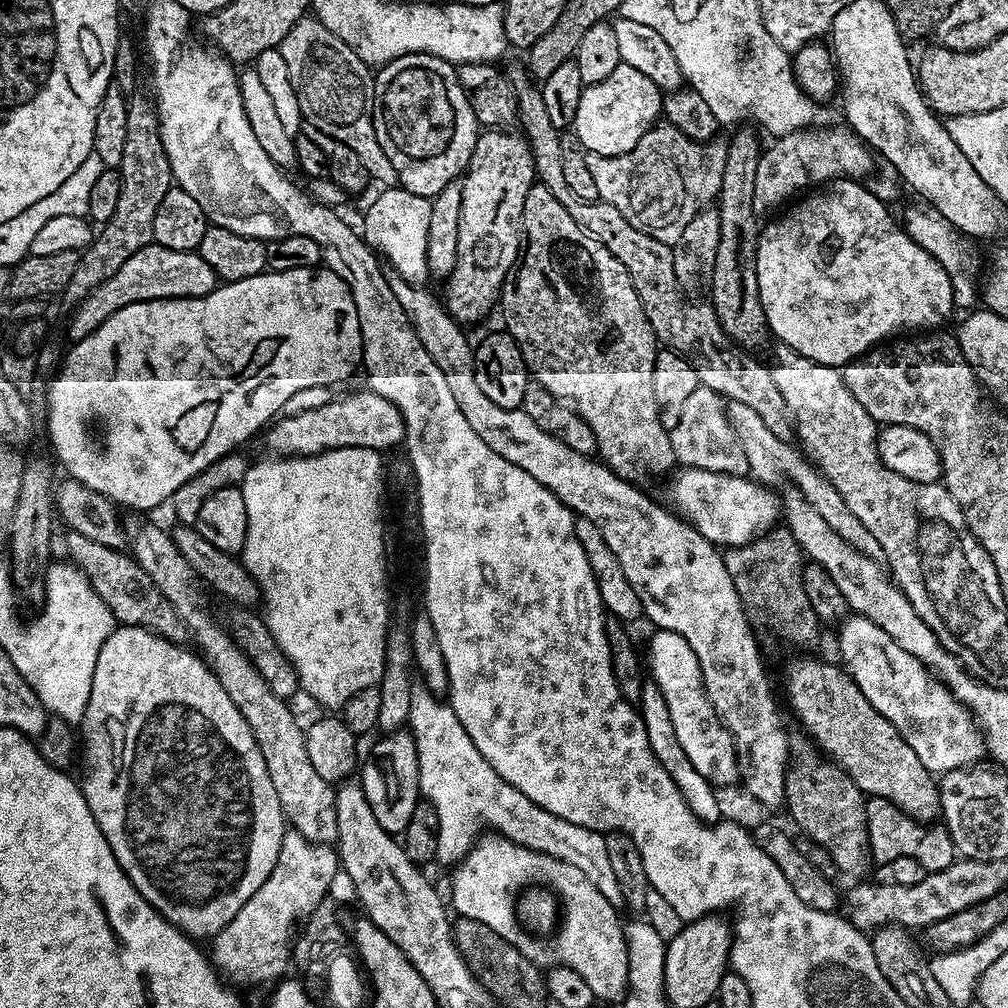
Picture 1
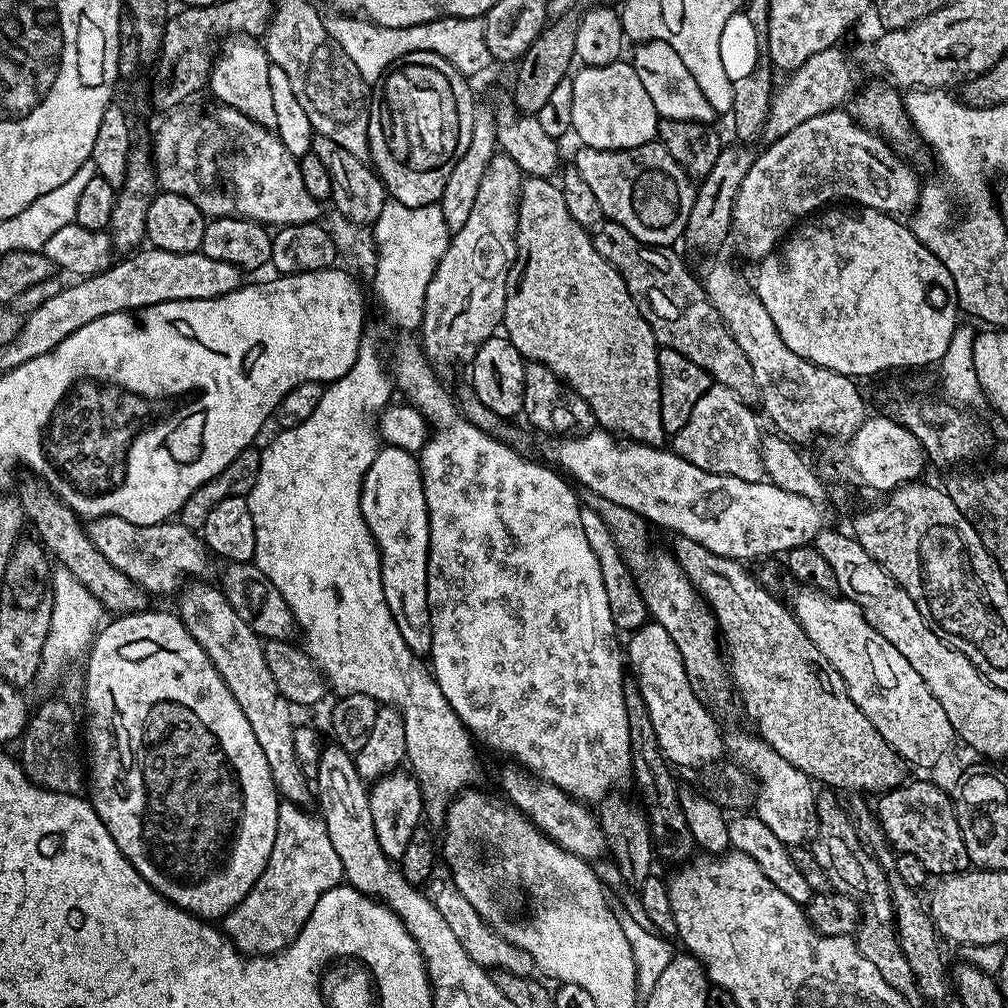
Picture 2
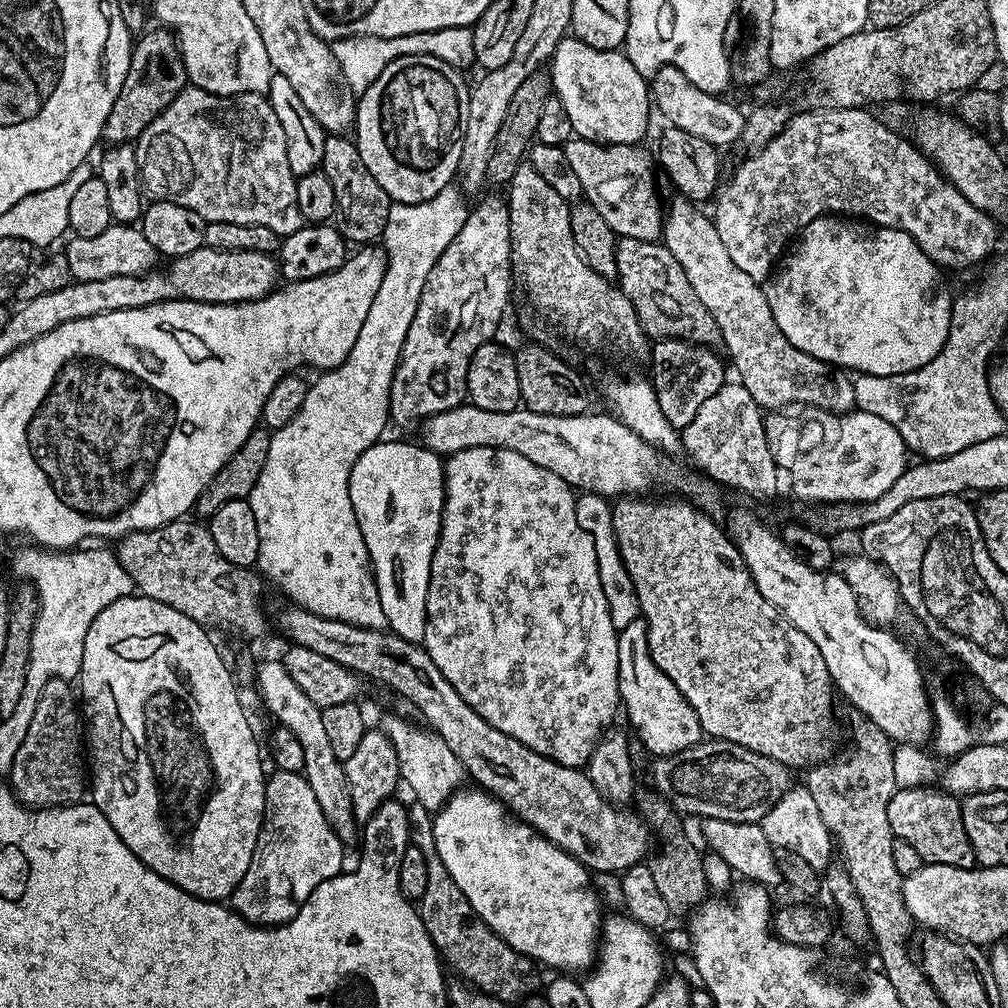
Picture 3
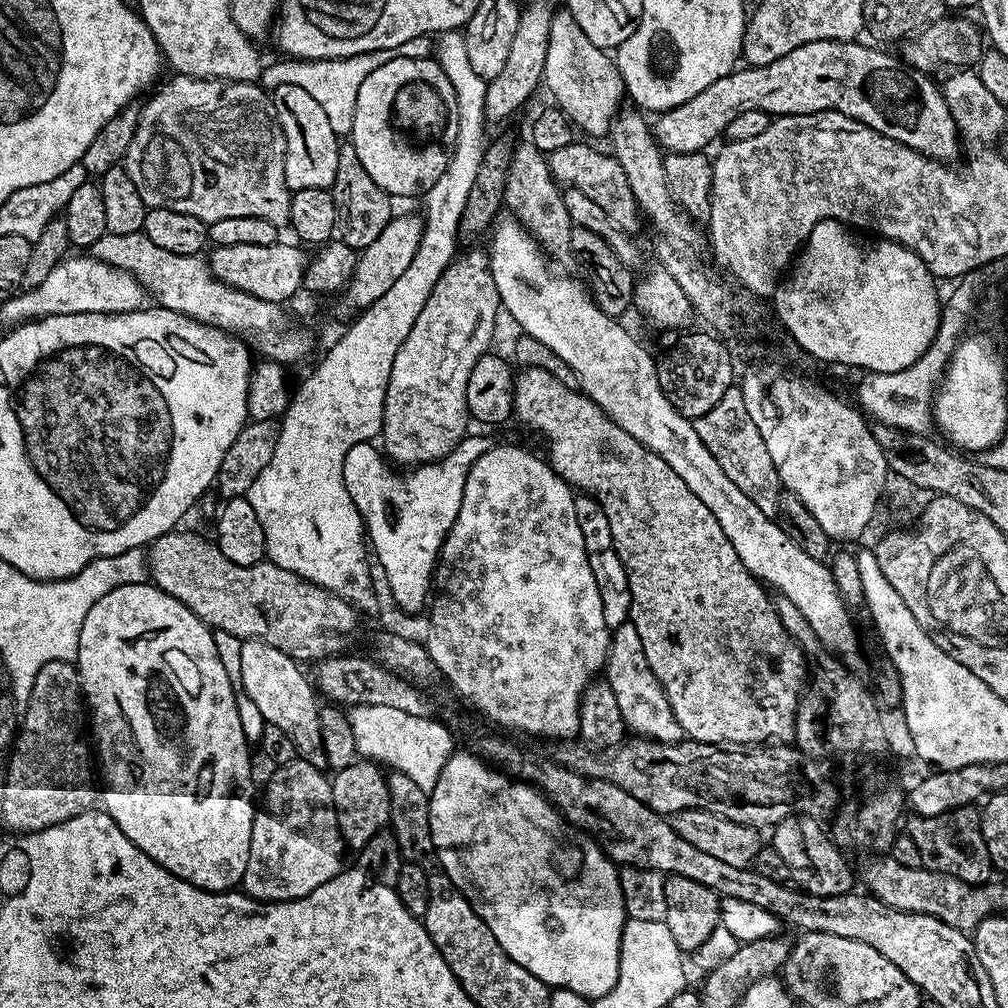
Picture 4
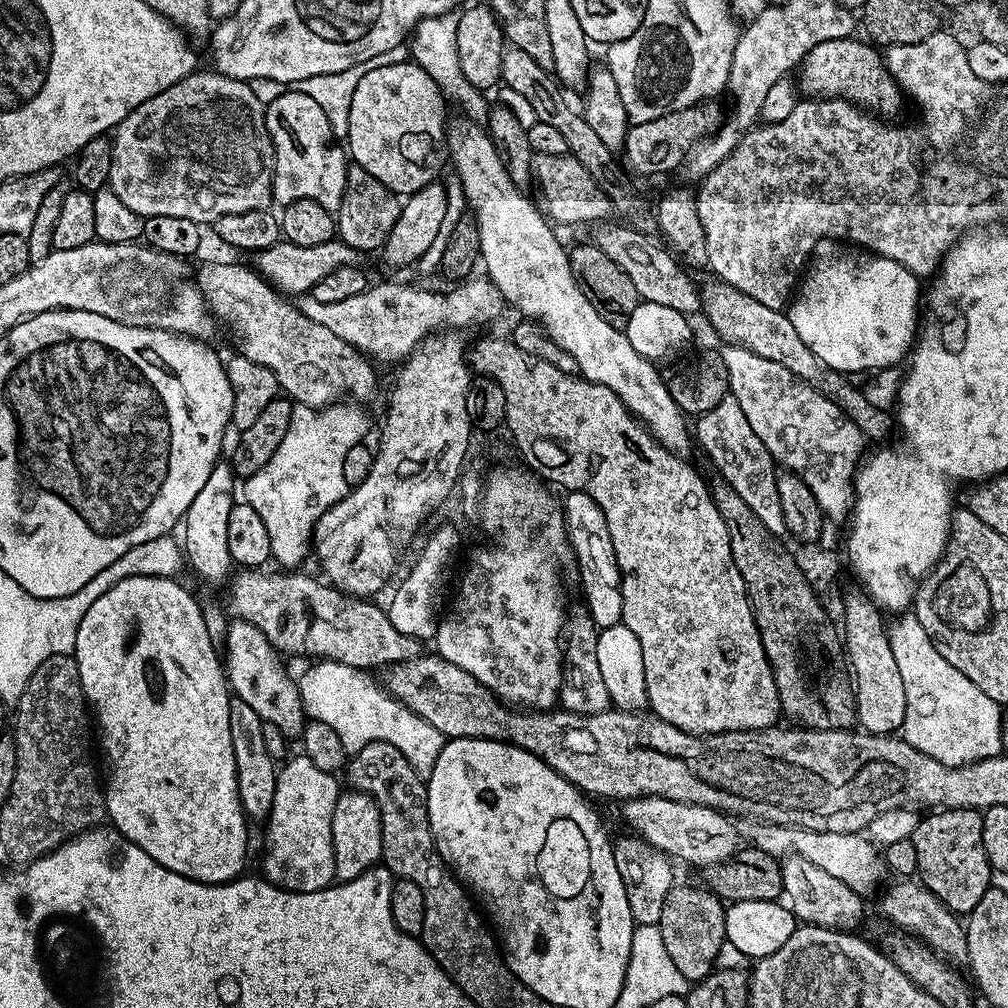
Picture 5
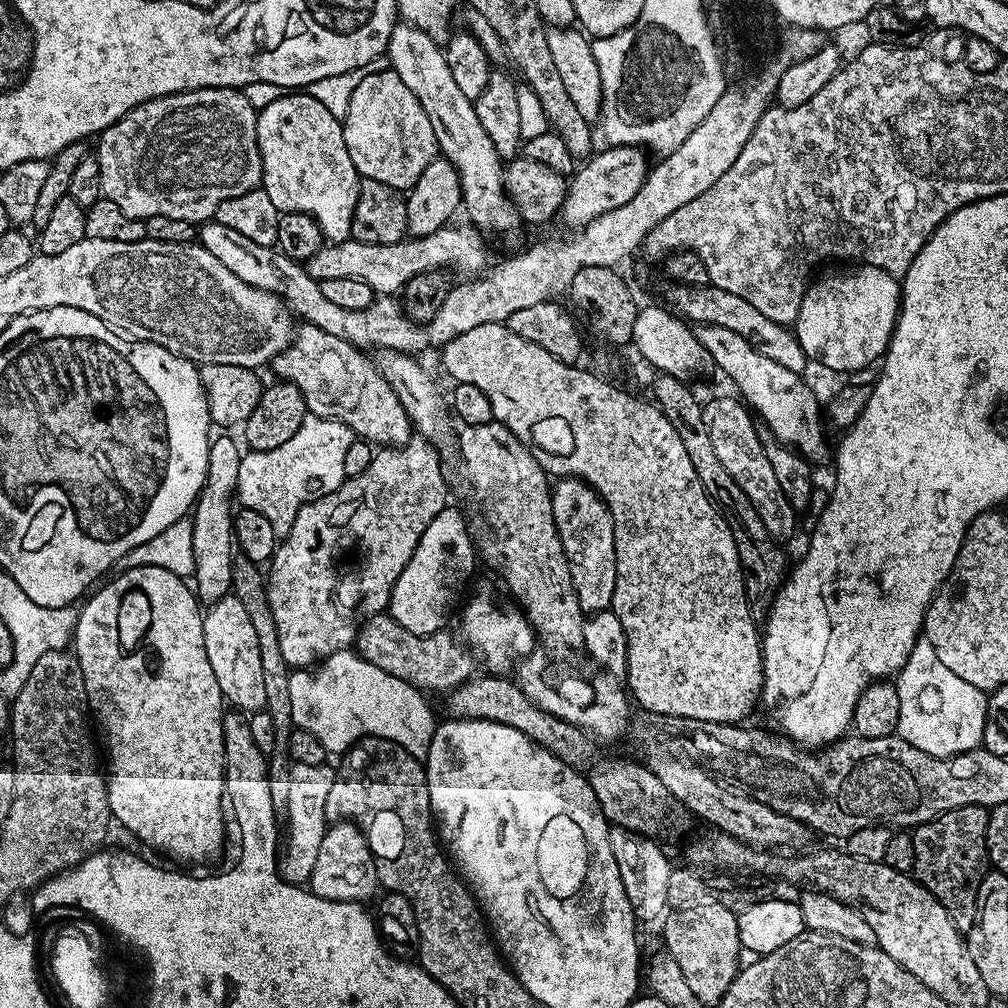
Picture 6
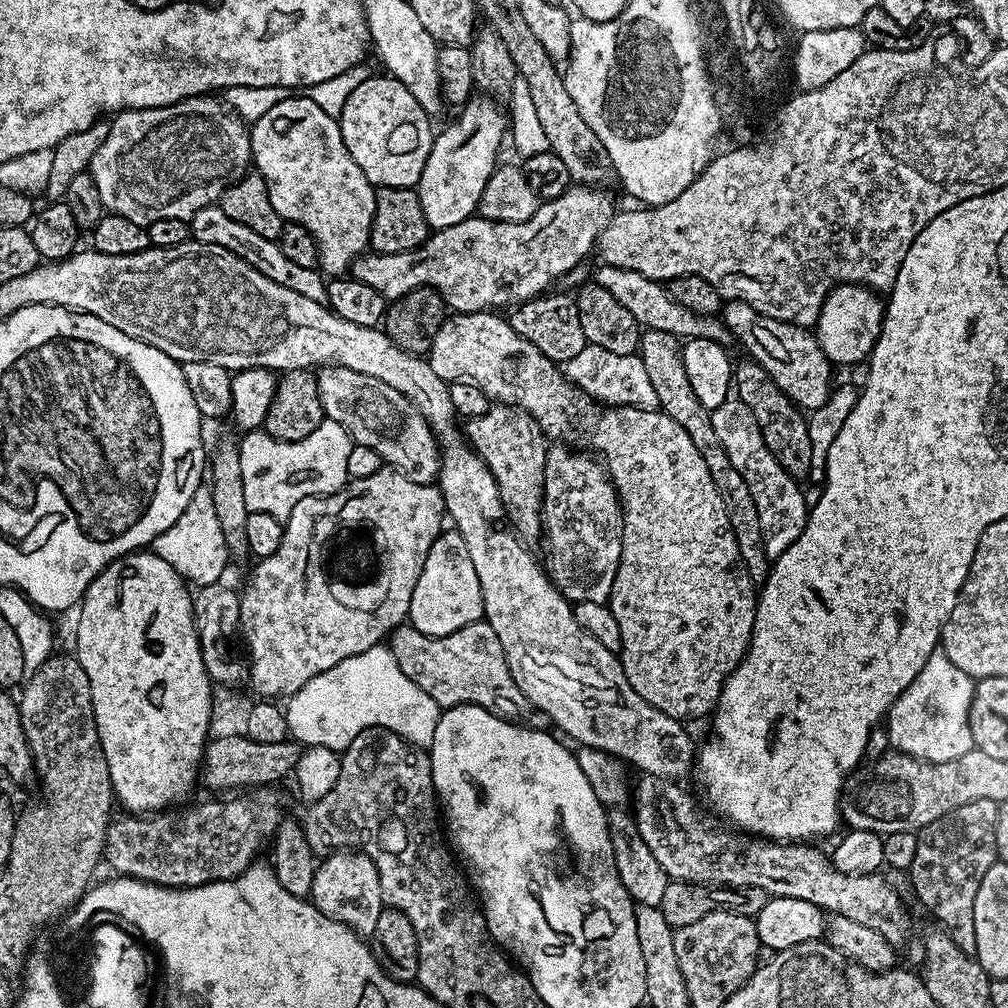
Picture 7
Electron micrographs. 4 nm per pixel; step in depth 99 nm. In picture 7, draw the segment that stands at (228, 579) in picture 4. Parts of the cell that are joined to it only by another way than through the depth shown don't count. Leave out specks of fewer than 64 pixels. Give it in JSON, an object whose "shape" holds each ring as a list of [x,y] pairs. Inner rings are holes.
{"shape":[[[481,618],[475,624],[467,624],[462,630],[445,636],[427,636],[422,634],[422,630],[405,622],[400,627],[392,629],[390,647],[398,666],[402,666],[402,674],[406,674],[406,678],[410,678],[414,686],[422,686],[422,690],[426,690],[426,694],[430,694],[430,698],[434,698],[434,702],[438,702],[441,709],[453,708],[459,704],[477,704],[506,720],[529,728],[544,730],[549,727],[548,715],[538,710],[530,702],[530,698],[526,698],[526,694],[518,690],[518,682],[514,682],[510,674],[510,666],[506,666],[506,654],[502,654],[502,642],[498,642],[498,634],[494,634],[487,620]]]}

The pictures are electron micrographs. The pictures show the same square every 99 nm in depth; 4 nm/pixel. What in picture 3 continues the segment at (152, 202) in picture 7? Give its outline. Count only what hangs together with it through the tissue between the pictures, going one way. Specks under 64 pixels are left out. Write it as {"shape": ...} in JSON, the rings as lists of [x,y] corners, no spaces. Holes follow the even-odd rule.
{"shape":[[[187,86],[181,90],[176,98],[148,126],[134,141],[140,183],[143,191],[152,200],[178,202],[178,206],[186,206],[186,210],[194,210],[194,214],[202,214],[208,223],[214,222],[242,222],[250,226],[270,226],[274,234],[281,238],[294,234],[294,230],[305,225],[302,214],[298,210],[298,194],[296,193],[296,175],[290,170],[290,162],[286,154],[286,133],[282,130],[282,122],[278,122],[278,114],[274,114],[274,106],[268,101],[267,95],[251,92],[241,96],[215,96],[201,88]]]}

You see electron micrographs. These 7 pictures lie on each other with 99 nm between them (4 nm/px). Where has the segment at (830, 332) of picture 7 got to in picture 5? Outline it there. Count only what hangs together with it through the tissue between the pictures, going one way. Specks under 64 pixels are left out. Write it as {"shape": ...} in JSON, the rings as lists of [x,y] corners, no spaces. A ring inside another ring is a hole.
{"shape":[[[820,240],[814,246],[810,263],[786,313],[798,330],[798,336],[825,367],[843,374],[871,373],[899,365],[899,360],[911,353],[918,335],[918,305],[922,300],[920,284],[918,277],[906,270],[906,266],[894,262],[894,258],[879,256],[843,240]]]}

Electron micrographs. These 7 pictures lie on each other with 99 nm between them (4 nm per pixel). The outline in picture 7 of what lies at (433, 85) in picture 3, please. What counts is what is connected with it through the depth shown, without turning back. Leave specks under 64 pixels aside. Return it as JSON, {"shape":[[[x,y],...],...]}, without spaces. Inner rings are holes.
{"shape":[[[387,74],[369,75],[358,90],[346,100],[342,114],[338,117],[340,121],[340,133],[347,149],[350,150],[354,162],[358,163],[359,169],[366,174],[367,180],[373,187],[379,188],[416,188],[420,183],[422,170],[426,166],[426,158],[432,149],[434,139],[433,121],[428,113],[422,110],[418,98],[402,86],[393,76]]]}

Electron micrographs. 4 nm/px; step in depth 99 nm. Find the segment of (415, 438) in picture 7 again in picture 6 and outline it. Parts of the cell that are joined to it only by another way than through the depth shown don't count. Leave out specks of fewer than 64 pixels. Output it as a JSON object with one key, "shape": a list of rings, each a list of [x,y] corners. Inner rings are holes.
{"shape":[[[304,322],[295,329],[288,349],[272,361],[270,368],[277,372],[280,380],[291,380],[294,386],[298,386],[298,390],[302,390],[302,398],[306,398],[311,415],[342,422],[359,439],[367,440],[373,446],[403,446],[413,439],[412,421],[408,419],[402,402],[398,402],[398,394],[394,394],[386,378],[382,378],[373,357],[368,357],[355,344],[334,338],[334,334],[326,334],[326,330],[318,330],[318,326]]]}

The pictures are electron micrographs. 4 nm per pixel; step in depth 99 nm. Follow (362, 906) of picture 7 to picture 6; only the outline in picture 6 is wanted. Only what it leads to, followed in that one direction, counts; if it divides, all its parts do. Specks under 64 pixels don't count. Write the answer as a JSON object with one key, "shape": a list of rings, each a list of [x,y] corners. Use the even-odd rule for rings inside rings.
{"shape":[[[356,822],[333,823],[322,838],[322,846],[318,846],[318,862],[314,862],[310,891],[327,900],[364,902],[375,888],[378,888],[376,858],[368,845],[365,829]]]}

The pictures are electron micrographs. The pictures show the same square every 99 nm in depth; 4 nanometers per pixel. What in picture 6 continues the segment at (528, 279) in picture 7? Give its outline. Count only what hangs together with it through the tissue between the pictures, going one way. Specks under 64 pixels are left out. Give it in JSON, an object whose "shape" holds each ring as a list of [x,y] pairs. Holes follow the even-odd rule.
{"shape":[[[617,144],[605,149],[605,152],[597,151],[585,163],[589,163],[585,168],[577,167],[571,177],[568,196],[564,199],[562,220],[565,220],[572,230],[585,228],[590,222],[594,222],[594,218],[610,210],[618,210],[618,206],[626,206],[626,202],[630,202],[630,198],[638,194],[644,179],[648,177],[650,163],[648,164],[647,158],[644,157],[646,152],[643,147]],[[463,222],[457,228],[445,226],[434,230],[434,234],[405,238],[393,244],[371,244],[358,242],[351,238],[341,244],[325,243],[314,258],[306,262],[308,273],[316,280],[326,278],[358,278],[358,282],[366,282],[380,296],[392,296],[399,293],[414,278],[423,272],[435,268],[451,270],[464,278],[475,278],[489,267],[488,244],[485,233],[471,223]]]}

